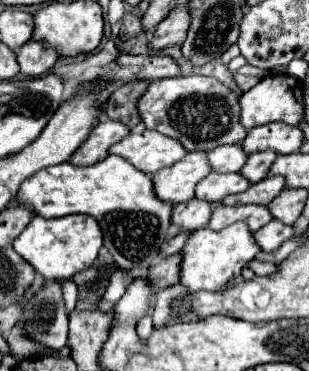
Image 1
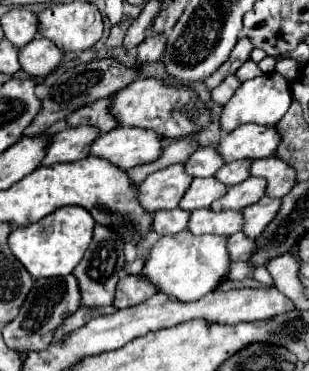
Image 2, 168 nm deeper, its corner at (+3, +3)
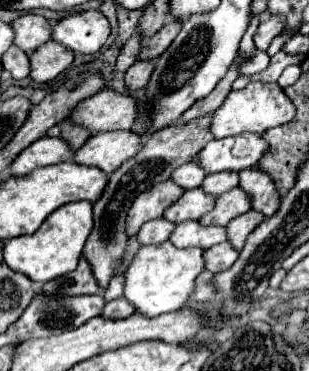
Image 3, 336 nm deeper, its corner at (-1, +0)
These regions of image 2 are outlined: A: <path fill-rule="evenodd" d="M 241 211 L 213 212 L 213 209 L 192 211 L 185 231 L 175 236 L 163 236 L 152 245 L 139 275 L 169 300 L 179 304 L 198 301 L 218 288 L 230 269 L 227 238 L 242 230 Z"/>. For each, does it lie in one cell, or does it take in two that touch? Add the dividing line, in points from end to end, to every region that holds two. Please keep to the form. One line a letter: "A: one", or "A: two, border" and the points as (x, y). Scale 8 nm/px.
A: two, border (186, 230), (195, 235), (212, 233), (226, 238)

